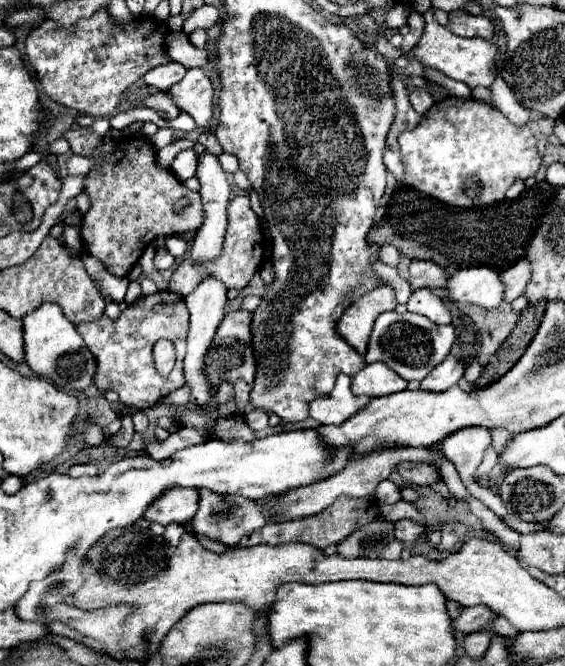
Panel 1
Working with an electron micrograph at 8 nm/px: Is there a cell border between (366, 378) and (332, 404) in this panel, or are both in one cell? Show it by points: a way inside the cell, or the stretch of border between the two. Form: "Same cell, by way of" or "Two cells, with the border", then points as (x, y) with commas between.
Two cells, with the border (350, 378), (352, 392), (356, 396), (366, 395), (369, 396), (371, 399)

